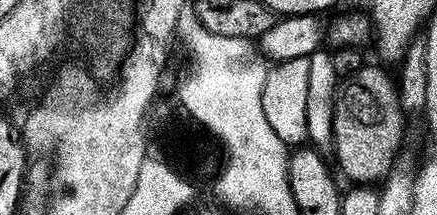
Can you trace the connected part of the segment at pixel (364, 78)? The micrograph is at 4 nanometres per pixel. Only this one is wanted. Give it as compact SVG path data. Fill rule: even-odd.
M364 66L360 72L346 77L338 85L335 94L335 109L331 130L331 148L335 152L335 160L345 175L359 186L375 186L384 181L393 166L396 156L404 147L403 119L405 113L399 101L399 90L396 81L382 67Z

